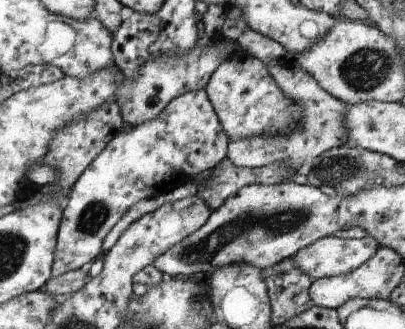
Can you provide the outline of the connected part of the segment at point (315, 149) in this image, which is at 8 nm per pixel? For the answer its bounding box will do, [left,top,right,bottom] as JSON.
[229,64,350,169]

